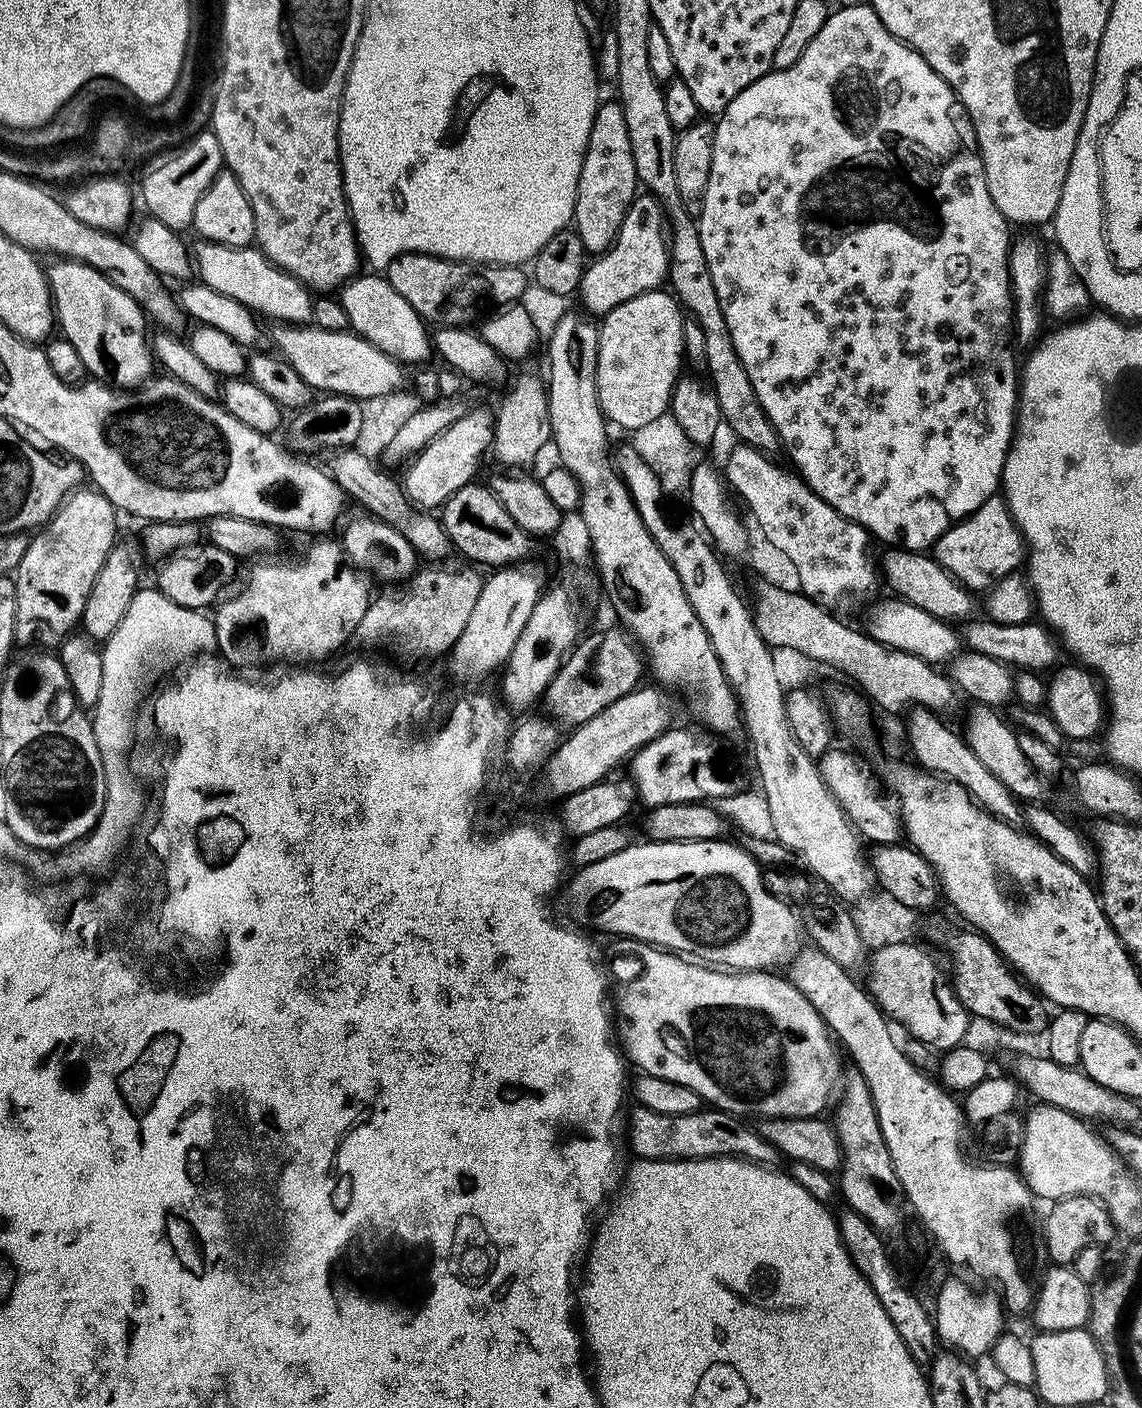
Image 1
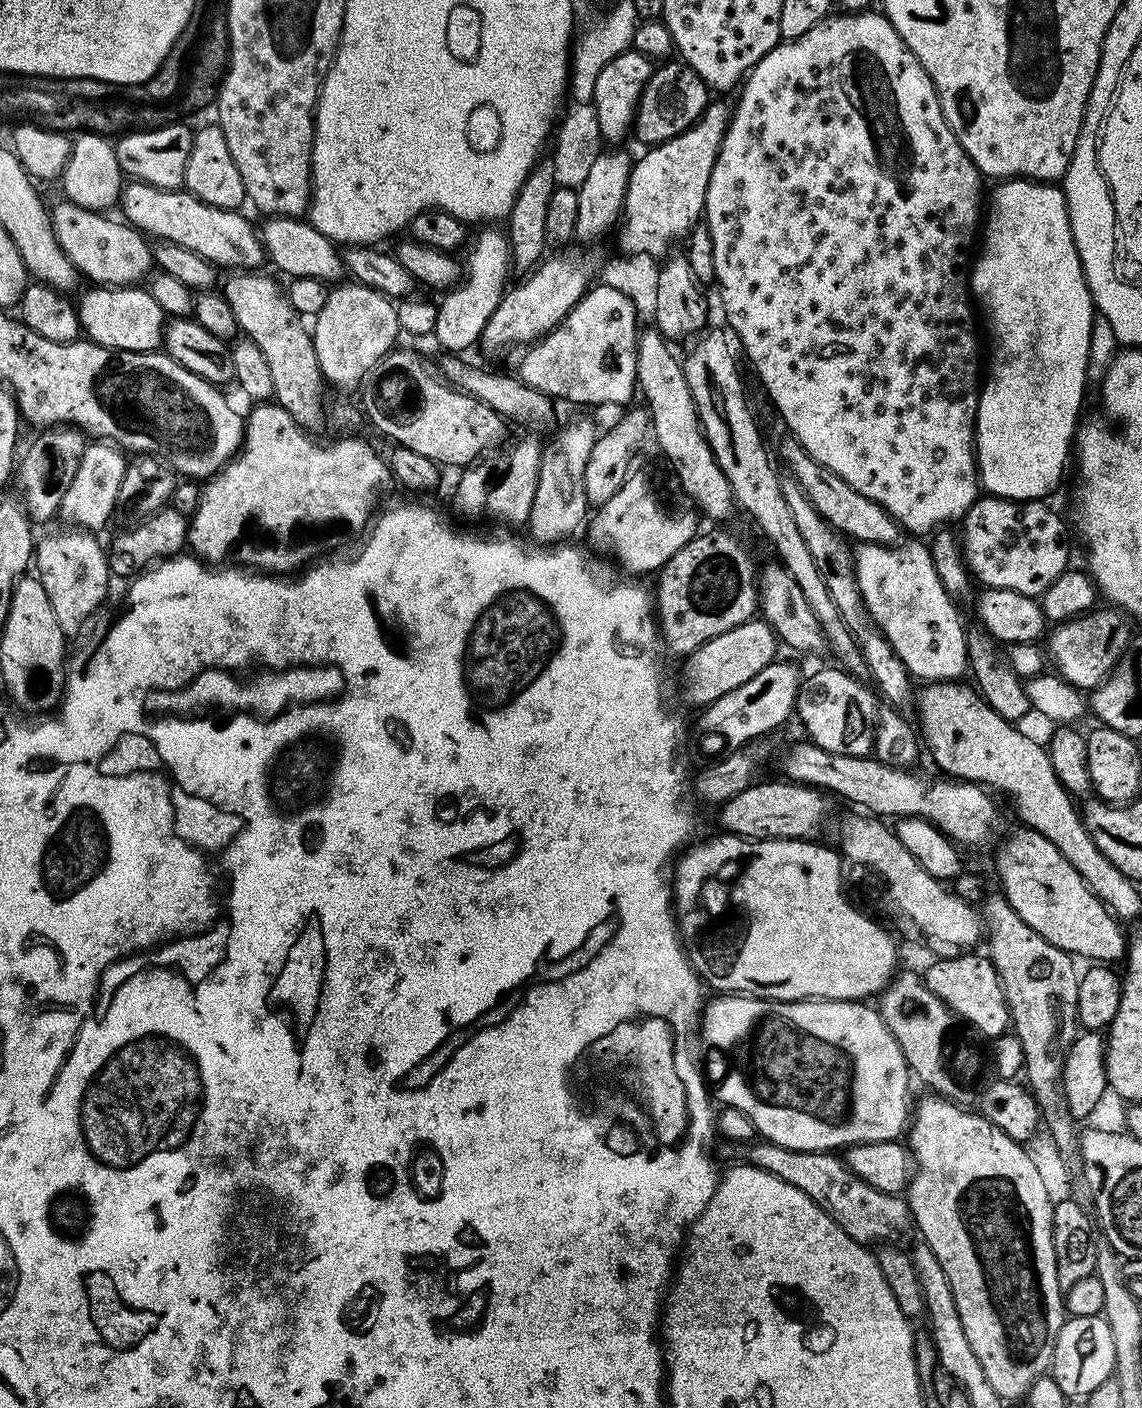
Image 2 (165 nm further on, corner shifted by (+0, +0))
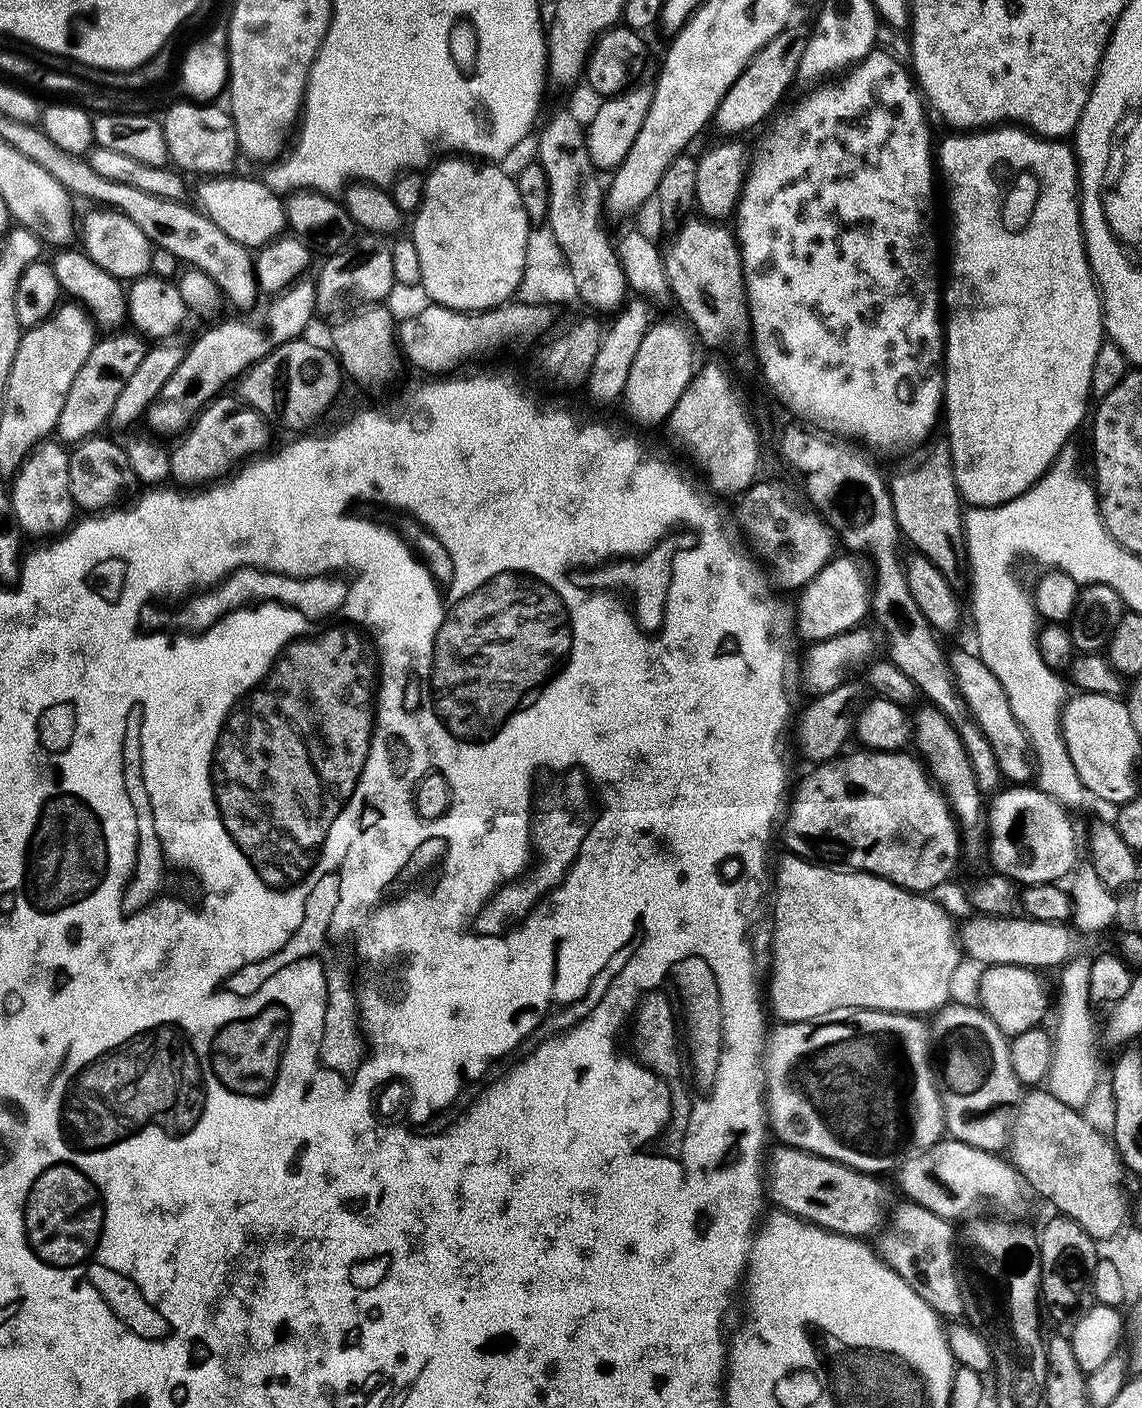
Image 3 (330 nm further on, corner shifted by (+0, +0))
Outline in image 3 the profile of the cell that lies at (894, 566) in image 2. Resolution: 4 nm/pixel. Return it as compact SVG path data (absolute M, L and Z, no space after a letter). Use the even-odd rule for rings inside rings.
M956 652L950 656L951 679L955 691L960 692L966 702L972 721L986 736L990 750L994 750L994 758L998 758L1001 777L1016 786L1024 786L1033 779L1034 757L1032 743L1022 730L1018 718L1014 718L1014 710L1010 710L1010 698L1006 698L1006 690L1002 690L1002 682L990 674L990 670L980 661L979 655L968 652Z

